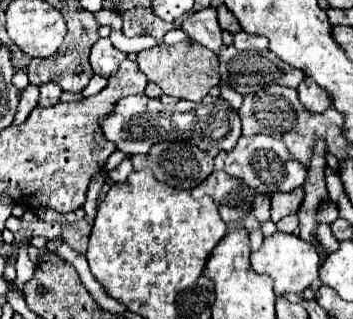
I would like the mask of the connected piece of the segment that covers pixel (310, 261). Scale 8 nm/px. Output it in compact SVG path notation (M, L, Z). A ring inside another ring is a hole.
M275 232L273 236L263 240L263 246L255 252L251 252L251 268L259 274L269 274L275 280L275 294L283 296L287 292L303 294L303 290L317 278L319 270L319 254L317 250L301 240L295 234L285 234L285 232Z

